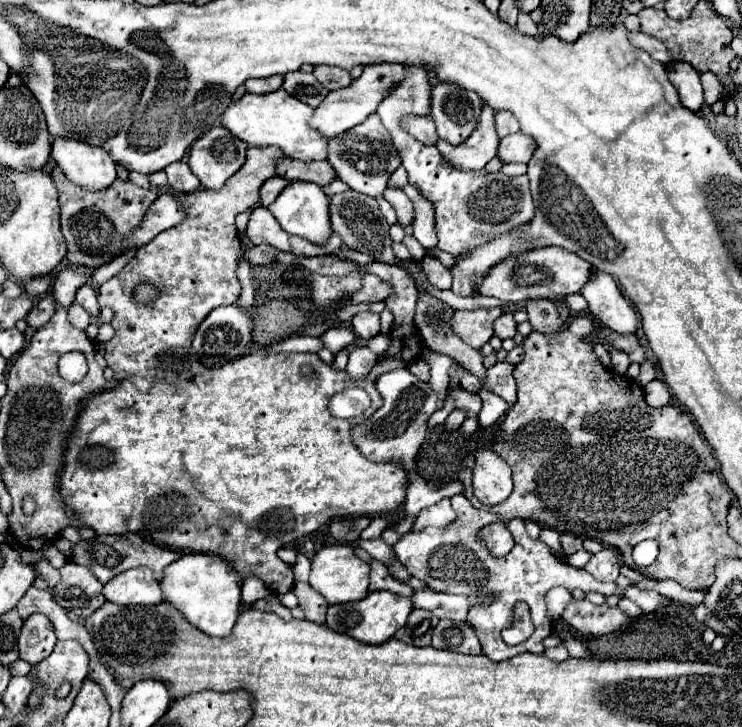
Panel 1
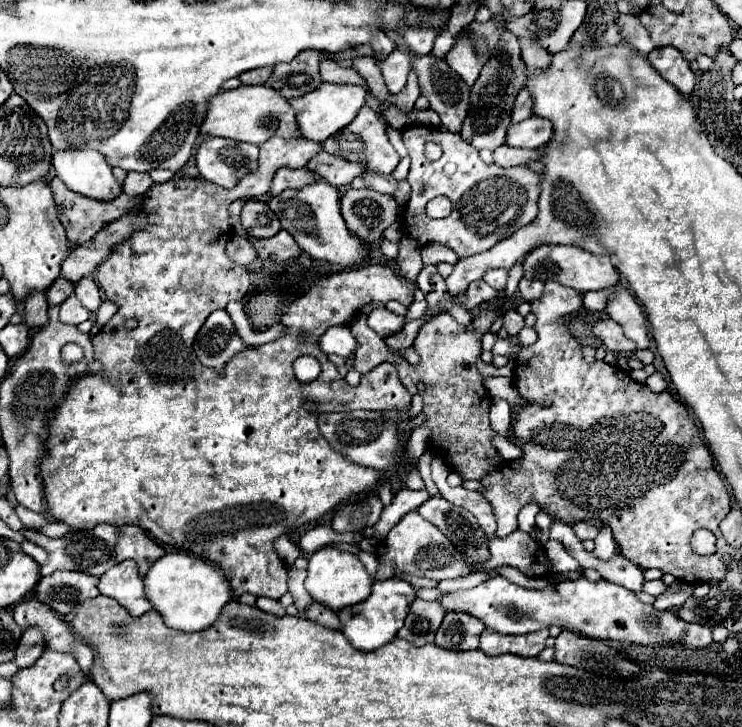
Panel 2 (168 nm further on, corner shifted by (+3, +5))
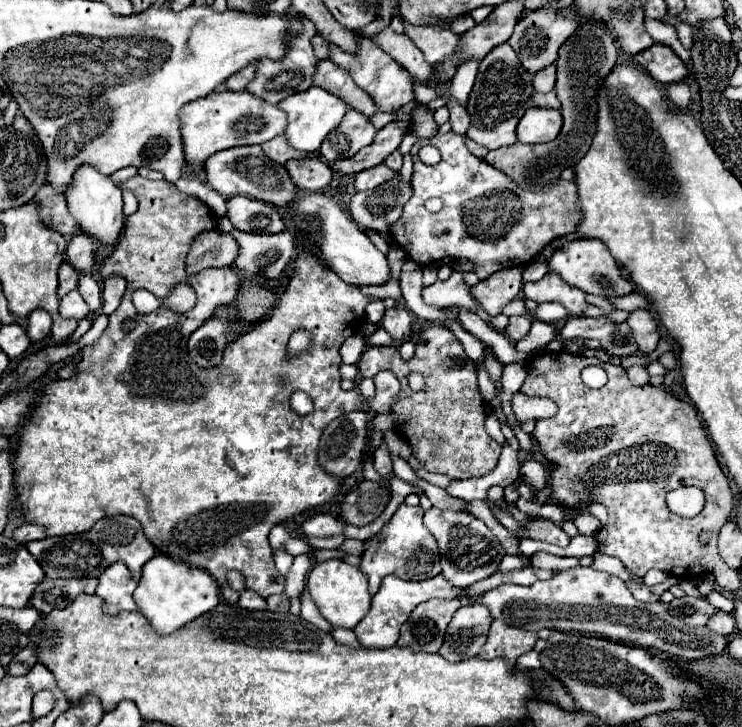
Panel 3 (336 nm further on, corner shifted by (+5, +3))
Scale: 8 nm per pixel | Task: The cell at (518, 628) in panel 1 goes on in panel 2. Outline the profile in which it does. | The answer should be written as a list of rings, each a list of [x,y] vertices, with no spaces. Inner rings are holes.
[[[497,576],[479,584],[477,588],[445,594],[439,598],[439,602],[445,610],[467,612],[481,618],[489,628],[501,634],[529,634],[555,624],[587,638],[617,640],[625,644],[657,646],[667,642],[679,642],[689,648],[707,648],[713,642],[711,628],[701,624],[689,624],[671,610],[657,610],[653,608],[653,604],[643,604],[633,592],[619,584],[607,580],[589,582],[585,576],[577,580],[557,582],[543,590],[521,588]]]

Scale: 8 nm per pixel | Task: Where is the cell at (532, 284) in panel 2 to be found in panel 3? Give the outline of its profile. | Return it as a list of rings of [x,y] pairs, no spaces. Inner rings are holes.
[[[533,260],[523,268],[523,280],[525,282],[537,282],[547,274],[547,262]]]

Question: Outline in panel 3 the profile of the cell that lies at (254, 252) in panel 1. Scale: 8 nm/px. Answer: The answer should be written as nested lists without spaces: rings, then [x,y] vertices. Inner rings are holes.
[[[213,230],[195,238],[189,256],[187,256],[187,270],[189,274],[205,268],[217,266],[233,266],[239,254],[239,244],[231,234]]]

